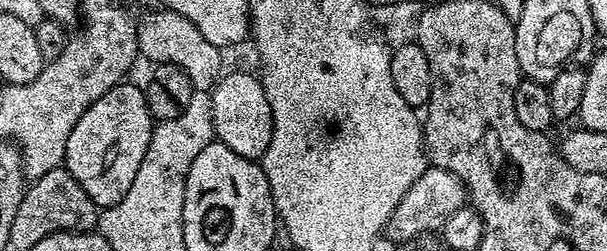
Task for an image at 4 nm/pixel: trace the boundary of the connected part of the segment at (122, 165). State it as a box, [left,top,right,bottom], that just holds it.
[65,83,152,210]

